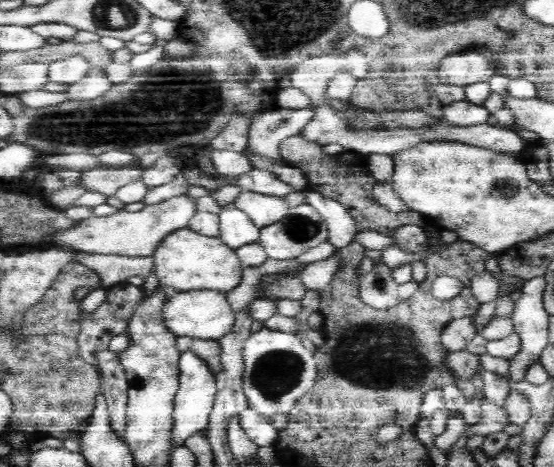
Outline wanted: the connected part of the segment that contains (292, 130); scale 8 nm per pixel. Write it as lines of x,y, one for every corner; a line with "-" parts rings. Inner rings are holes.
309,106
301,109
275,108
267,111
250,124
245,151
251,152
253,156
277,160
277,163
283,164
279,154
281,140
302,131
309,120
311,120

